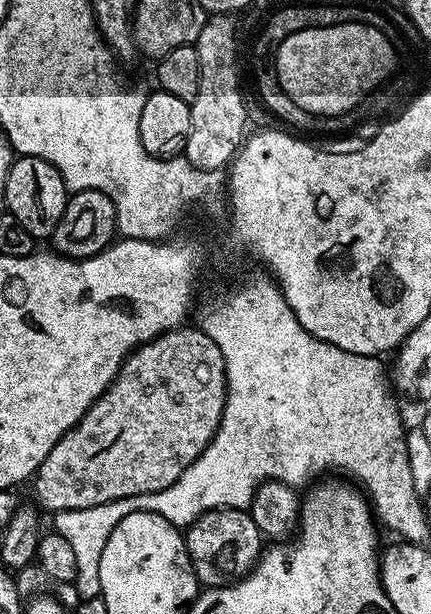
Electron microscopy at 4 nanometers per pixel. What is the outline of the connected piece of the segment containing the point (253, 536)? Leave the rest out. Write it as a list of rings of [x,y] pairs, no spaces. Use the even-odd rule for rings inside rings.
[[[212,509],[183,533],[187,555],[197,570],[202,586],[217,589],[220,585],[234,585],[253,570],[263,552],[263,536],[249,511],[243,509]],[[262,543],[262,545],[261,545]]]

